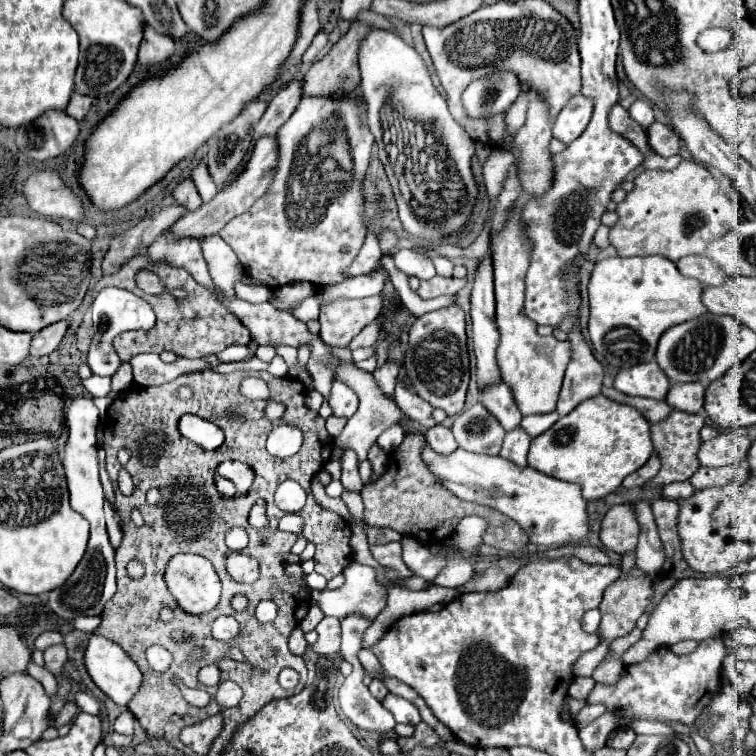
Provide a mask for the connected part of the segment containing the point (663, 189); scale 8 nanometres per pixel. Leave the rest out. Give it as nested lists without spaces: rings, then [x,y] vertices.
[[[681,160],[681,164],[671,172],[643,170],[635,178],[635,188],[617,206],[617,214],[619,214],[619,220],[611,228],[609,240],[615,246],[619,256],[653,256],[653,254],[659,254],[659,256],[665,256],[673,262],[677,262],[683,256],[705,254],[711,240],[717,240],[719,236],[735,230],[737,220],[741,218],[741,210],[739,210],[737,202],[729,200],[723,194],[719,180],[705,166],[701,166],[693,160]]]

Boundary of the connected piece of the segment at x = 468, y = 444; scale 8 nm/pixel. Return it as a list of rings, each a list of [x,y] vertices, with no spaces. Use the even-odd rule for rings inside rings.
[[[475,404],[455,416],[453,434],[457,444],[469,452],[499,454],[505,428],[483,408],[483,404]]]

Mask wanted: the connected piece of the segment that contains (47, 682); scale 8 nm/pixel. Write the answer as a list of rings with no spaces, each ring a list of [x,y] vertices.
[[[30,658],[28,664],[28,672],[41,684],[43,684],[44,690],[48,696],[52,696],[55,692],[57,692],[57,681],[55,680],[55,677],[45,668],[36,665],[32,661],[32,658]]]

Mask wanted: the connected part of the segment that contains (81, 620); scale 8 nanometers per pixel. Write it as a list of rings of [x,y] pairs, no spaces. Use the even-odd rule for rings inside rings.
[[[79,616],[75,618],[75,628],[83,630],[83,632],[95,632],[101,624],[101,616]]]

